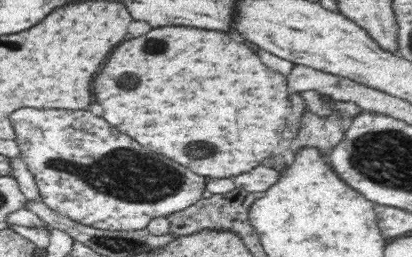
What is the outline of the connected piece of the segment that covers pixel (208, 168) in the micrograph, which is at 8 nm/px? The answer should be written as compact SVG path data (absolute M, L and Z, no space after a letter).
M195 27L151 29L147 35L141 35L141 37L131 39L131 41L121 42L113 51L113 55L109 55L109 59L100 67L99 73L93 80L93 93L95 93L97 103L103 108L102 117L113 127L119 129L120 132L127 133L129 137L133 137L143 147L147 147L147 149L151 149L155 153L161 153L161 155L165 155L169 159L175 159L177 163L188 167L192 173L201 175L203 178L209 177L212 180L233 179L239 175L249 173L267 157L273 159L273 151L275 151L277 143L281 139L287 115L291 111L291 102L288 97L290 92L288 91L285 75L265 67L255 51L251 51L243 43L233 41L233 37L229 33L203 31L203 29L195 29Z

